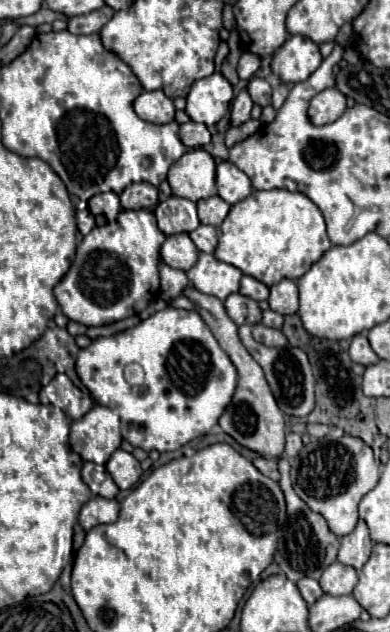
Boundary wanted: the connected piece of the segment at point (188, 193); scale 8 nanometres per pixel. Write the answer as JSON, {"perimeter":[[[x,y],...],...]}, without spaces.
{"perimeter":[[[190,150],[168,170],[168,182],[174,196],[198,202],[216,194],[216,162],[202,150]]]}

